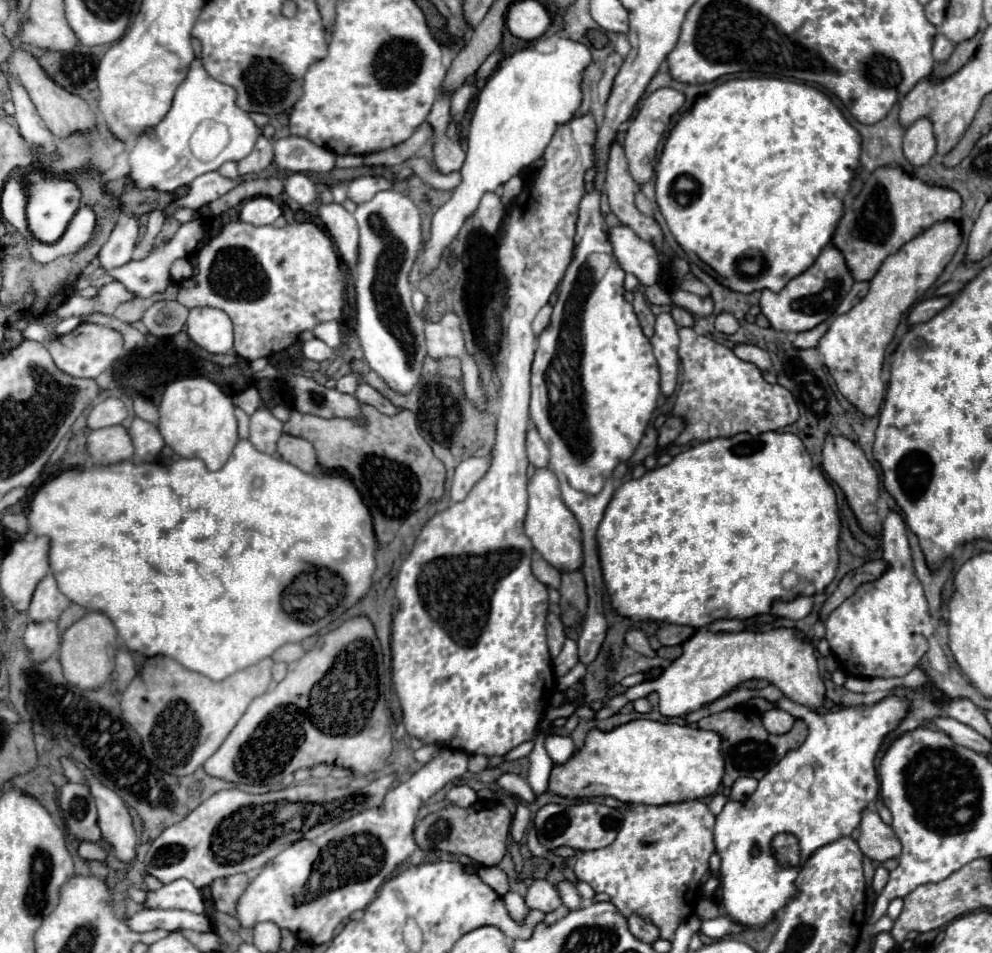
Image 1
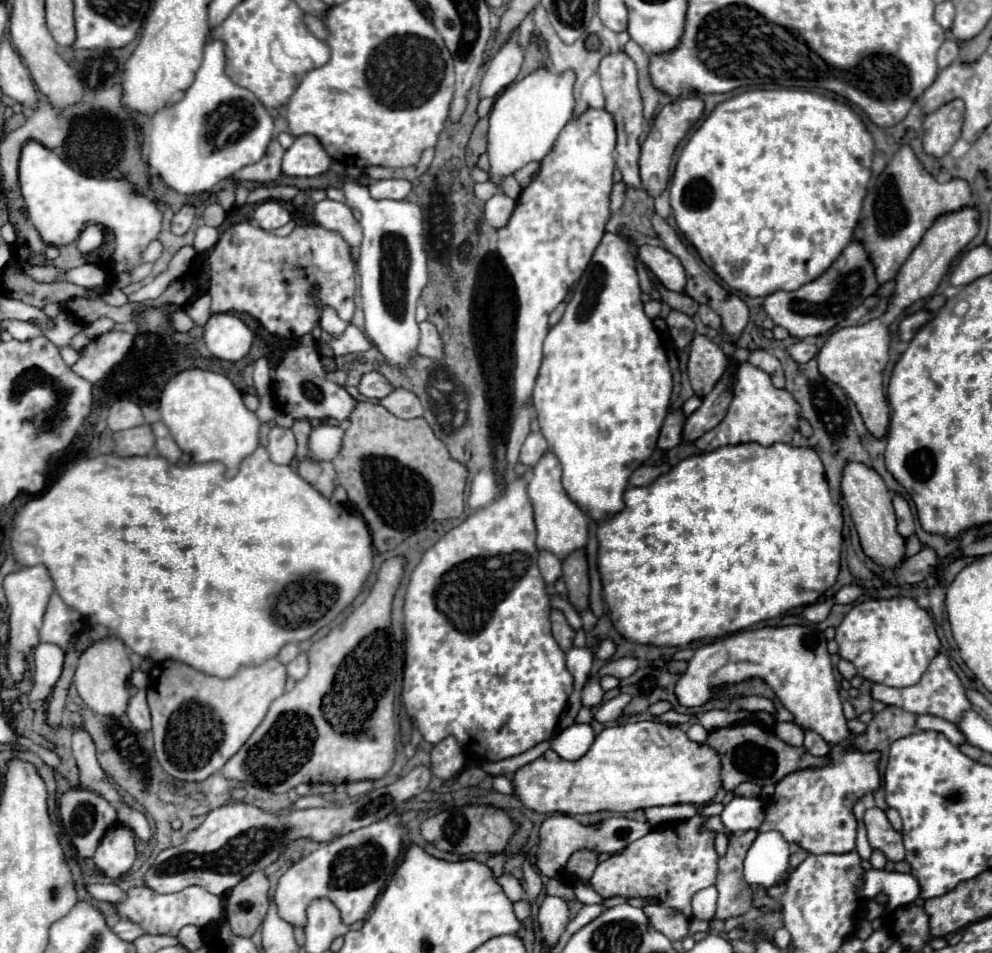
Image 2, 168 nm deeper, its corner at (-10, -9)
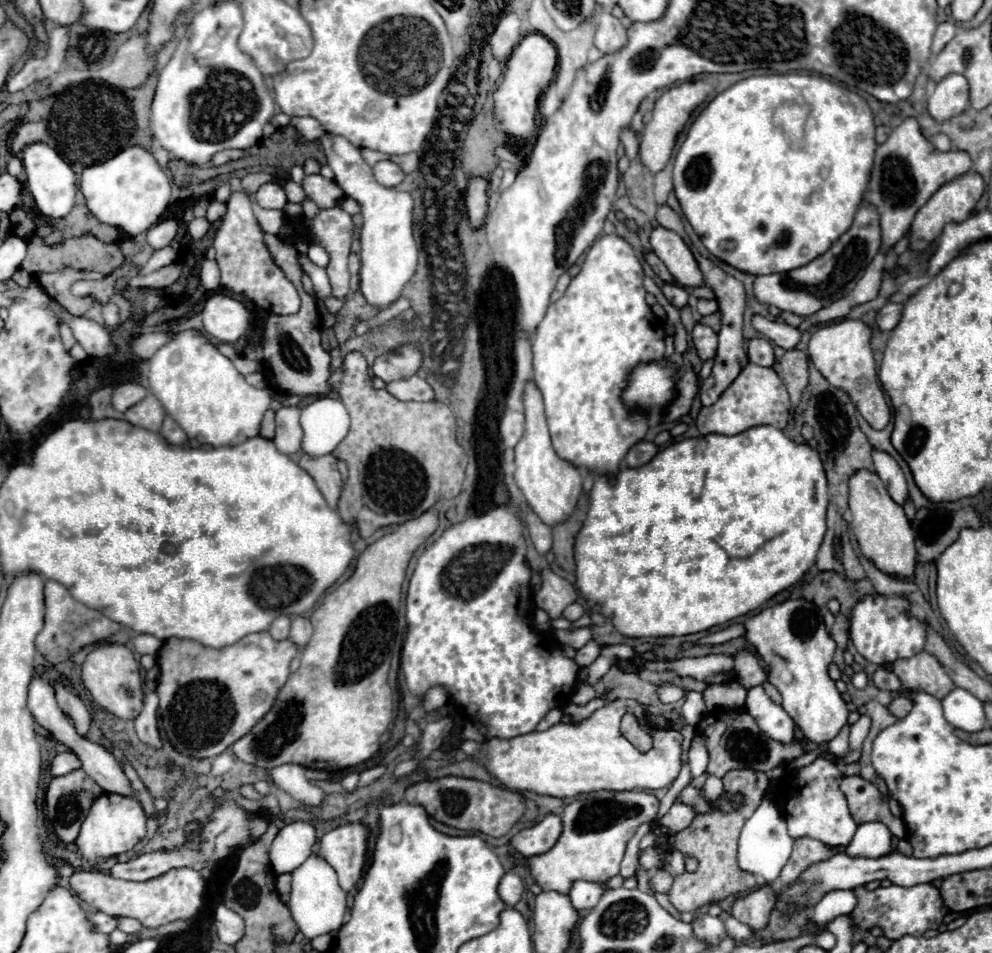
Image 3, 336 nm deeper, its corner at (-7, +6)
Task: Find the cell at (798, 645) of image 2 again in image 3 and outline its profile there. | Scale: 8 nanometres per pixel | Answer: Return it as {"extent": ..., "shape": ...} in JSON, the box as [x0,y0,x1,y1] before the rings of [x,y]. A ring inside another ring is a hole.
{"extent":[744,598,848,744],"shape":[[[790,598],[768,606],[746,620],[744,636],[764,660],[770,682],[782,694],[782,708],[796,722],[804,738],[814,744],[828,744],[846,726],[848,708],[828,676],[836,642],[828,634],[818,606],[804,598]]]}

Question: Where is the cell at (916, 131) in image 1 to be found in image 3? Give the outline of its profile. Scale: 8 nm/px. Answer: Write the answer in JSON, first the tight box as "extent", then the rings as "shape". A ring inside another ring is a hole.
{"extent":[928,74,968,120],"shape":[[[960,74],[946,76],[936,84],[928,100],[928,112],[936,120],[946,120],[968,108],[968,80]]]}

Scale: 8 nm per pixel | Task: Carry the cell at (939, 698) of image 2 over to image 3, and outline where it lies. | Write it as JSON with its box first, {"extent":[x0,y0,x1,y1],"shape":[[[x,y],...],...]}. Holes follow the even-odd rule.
{"extent":[894,652,954,700],"shape":[[[918,652],[916,656],[904,660],[894,660],[894,672],[908,688],[924,690],[938,700],[942,700],[954,688],[940,662],[928,652]]]}

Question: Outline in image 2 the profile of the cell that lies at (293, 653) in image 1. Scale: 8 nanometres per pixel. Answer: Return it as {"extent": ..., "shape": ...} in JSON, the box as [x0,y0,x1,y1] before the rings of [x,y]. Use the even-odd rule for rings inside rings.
{"extent":[277,643,301,665],"shape":[[[289,643],[289,645],[285,645],[285,647],[279,651],[277,659],[287,665],[287,663],[291,663],[299,653],[301,653],[301,647],[299,647],[297,643]]]}

